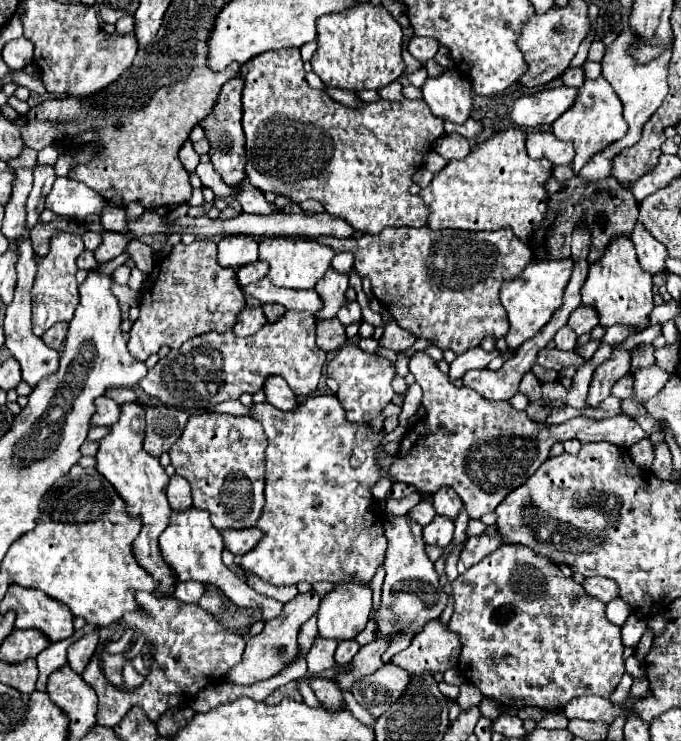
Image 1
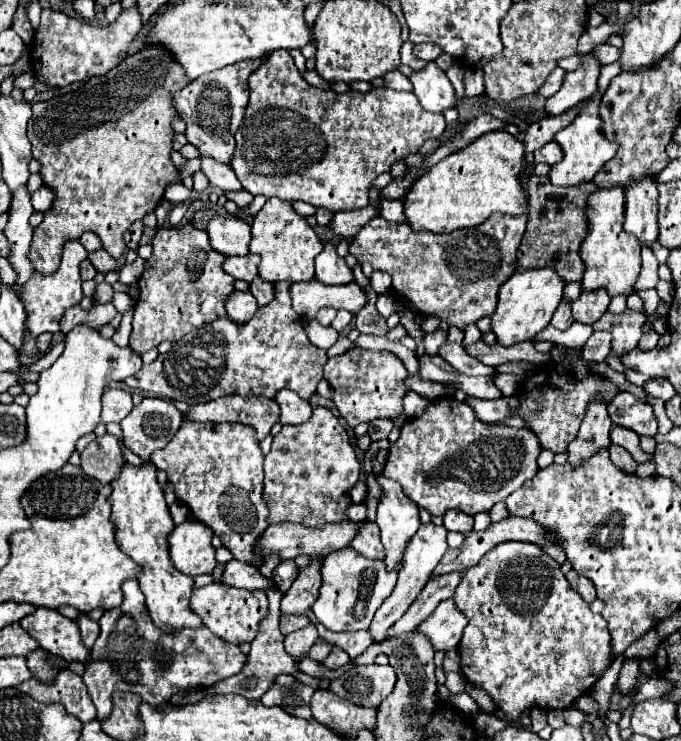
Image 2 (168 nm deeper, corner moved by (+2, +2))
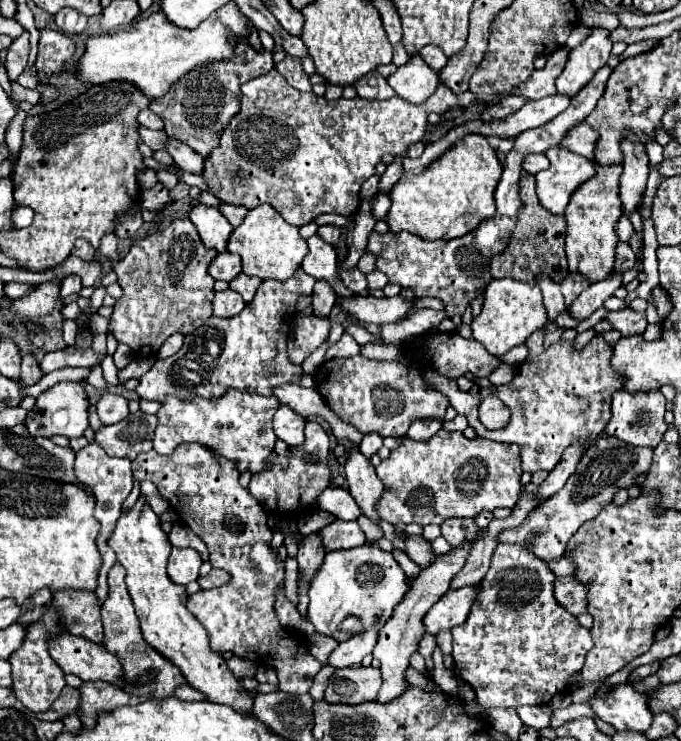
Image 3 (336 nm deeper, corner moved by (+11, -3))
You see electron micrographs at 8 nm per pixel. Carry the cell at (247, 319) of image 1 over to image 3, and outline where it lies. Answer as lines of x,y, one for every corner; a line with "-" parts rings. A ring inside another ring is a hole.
226,289
214,295
214,315
216,317
236,317
240,315
240,311
246,307
244,299
240,297
240,293

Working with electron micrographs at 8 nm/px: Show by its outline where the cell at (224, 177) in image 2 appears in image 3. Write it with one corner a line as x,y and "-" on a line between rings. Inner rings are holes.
170,139
168,143
168,153
174,157
176,165
188,173
194,173
194,175
202,175
204,171
204,157
198,155
196,151
192,151
190,147
186,147
184,143
176,141
176,139

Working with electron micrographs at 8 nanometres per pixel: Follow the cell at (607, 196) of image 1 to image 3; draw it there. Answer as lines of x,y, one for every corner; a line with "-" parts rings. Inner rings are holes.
522,175
520,199
524,205
518,215
518,225
514,229
514,237
510,237
508,249
492,259
492,275
494,275
494,279
512,277
516,281
532,283
532,285
536,285
540,275
544,275
560,285
564,281
564,277
568,275
568,265
566,265
566,255
564,255
564,235
566,235
564,217
552,215
546,207
542,207
542,203
536,199
536,193
534,193
532,175

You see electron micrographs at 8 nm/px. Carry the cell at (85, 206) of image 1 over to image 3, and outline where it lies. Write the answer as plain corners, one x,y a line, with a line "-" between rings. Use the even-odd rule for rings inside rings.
18,207
14,213
12,213
12,221
14,221
14,229
22,229
22,227
28,227
32,223
32,217
34,217
34,211
30,207

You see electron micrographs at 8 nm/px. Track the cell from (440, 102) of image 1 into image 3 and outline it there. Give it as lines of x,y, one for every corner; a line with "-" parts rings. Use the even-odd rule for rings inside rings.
412,55
410,63
398,67
396,73
388,77
388,83
398,97
418,105
434,95
438,87
438,73
432,71
420,55

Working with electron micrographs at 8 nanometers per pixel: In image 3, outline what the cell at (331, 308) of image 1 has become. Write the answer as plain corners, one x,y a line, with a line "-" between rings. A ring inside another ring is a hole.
318,235
308,239
308,255
302,261
302,269
312,275
318,281
326,281
338,295
350,295
350,291
344,287
340,275
338,275
338,255
336,249
322,241

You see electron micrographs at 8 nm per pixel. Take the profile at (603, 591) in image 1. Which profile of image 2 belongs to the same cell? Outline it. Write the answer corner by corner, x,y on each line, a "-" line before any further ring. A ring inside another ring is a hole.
569,570
567,574
567,580
569,580
569,584
573,586
573,590
585,600
585,602
593,602
597,596
595,596
595,586
589,582
589,578
585,578
585,576
581,576
581,574
577,574
575,570

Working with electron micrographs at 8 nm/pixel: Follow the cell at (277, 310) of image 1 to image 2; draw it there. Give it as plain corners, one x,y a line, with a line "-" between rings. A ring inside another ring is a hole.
257,276
251,284
249,284
249,290
251,294
255,296
255,300
259,302
259,306
265,306
267,302
273,300
273,284
263,280
261,276

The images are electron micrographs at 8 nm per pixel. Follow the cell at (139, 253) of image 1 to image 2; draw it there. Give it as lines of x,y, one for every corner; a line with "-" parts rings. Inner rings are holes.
149,46
133,56
125,58
117,68
103,76
91,78
79,90
57,96
47,102
33,102
33,118
27,126
27,138
31,142
31,154
41,164
43,184
55,192
53,206
45,212
43,222
33,230
33,242
29,260
41,274
53,274
59,268
63,244
67,240
79,240
83,232
95,232
103,248
119,260
125,252
125,230
147,212
153,212
163,198
165,186
179,182
177,166
171,162
171,120
179,118
173,110
173,92
189,84
181,66
169,58
159,46

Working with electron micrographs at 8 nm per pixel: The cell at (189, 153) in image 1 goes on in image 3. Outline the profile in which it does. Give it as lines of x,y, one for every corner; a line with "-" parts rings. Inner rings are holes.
140,126
140,135
142,135
142,141
152,151
160,151
160,149
168,147
168,135
164,131
150,131
150,129

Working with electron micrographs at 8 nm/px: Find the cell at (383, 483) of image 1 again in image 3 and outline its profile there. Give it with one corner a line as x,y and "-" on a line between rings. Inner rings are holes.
328,487
320,499
318,499
318,507
336,515
338,519
356,519
360,513
356,501
352,499
350,491
348,489
342,489
342,487

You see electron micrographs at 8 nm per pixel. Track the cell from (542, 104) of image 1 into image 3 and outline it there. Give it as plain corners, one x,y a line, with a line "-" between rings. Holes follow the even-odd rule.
594,27
592,35
582,45
572,49
564,71
556,77
558,95
574,97
596,75
596,71
606,65
610,49
612,41
608,39
608,31

